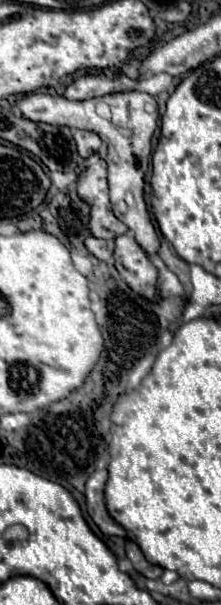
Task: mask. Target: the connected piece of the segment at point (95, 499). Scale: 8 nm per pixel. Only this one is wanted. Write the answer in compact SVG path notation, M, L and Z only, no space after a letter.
M96 471L90 475L90 479L86 481L86 507L88 513L92 517L92 521L98 525L98 529L104 535L116 535L116 537L126 537L126 531L122 527L118 527L118 523L114 523L114 519L110 519L106 505L104 505L104 485L106 485L106 477L108 471Z

